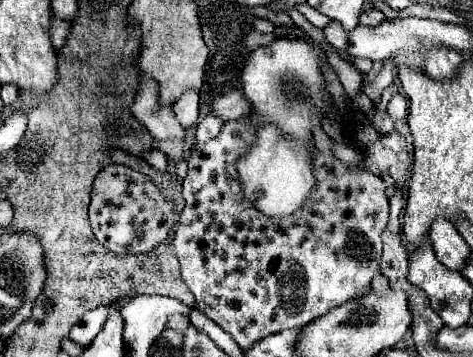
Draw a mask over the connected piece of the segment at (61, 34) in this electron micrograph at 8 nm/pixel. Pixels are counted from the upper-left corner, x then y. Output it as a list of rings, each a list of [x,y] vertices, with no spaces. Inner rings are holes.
[[[54,18],[52,20],[52,34],[50,34],[50,38],[52,38],[54,48],[60,50],[64,46],[64,40],[66,40],[68,32],[70,32],[70,22],[60,20],[60,18]]]

